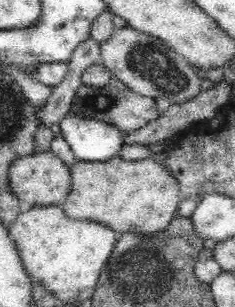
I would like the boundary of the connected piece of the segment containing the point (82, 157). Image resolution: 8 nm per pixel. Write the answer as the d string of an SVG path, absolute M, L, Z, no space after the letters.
M71 108L60 119L61 134L77 161L106 162L123 154L122 133L113 125L76 115Z

